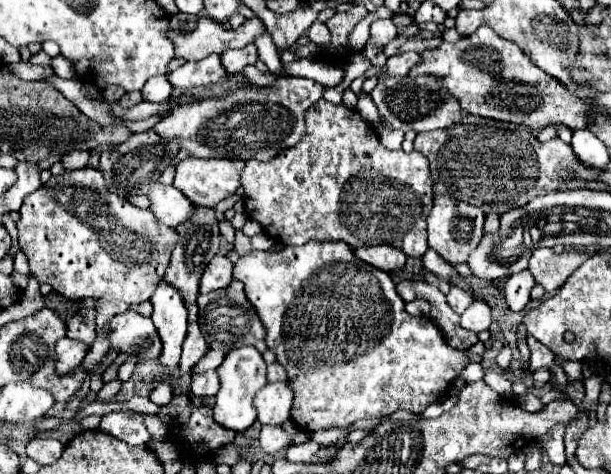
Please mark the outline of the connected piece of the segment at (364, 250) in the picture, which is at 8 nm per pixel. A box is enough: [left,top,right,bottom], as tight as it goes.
[354,246,406,272]

